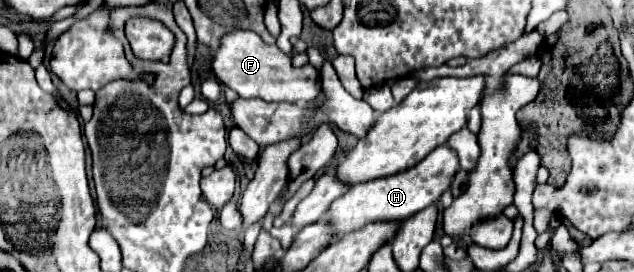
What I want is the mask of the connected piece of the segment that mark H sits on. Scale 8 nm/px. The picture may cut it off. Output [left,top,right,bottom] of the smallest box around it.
[328,144,460,234]

